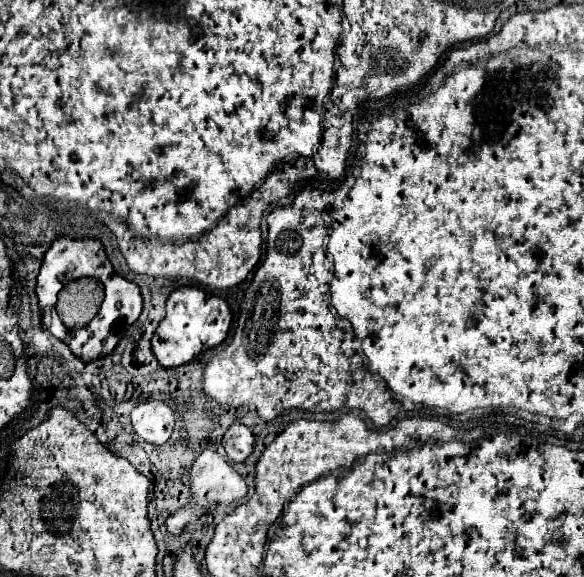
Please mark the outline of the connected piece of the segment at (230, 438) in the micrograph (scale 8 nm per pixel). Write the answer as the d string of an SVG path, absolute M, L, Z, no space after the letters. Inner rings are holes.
M236 422L236 424L232 424L232 426L226 430L226 434L224 434L224 438L222 438L222 446L224 446L228 458L230 458L232 462L240 464L240 462L244 462L244 460L252 454L252 450L254 450L254 434L250 432L250 428L246 428L244 424Z

